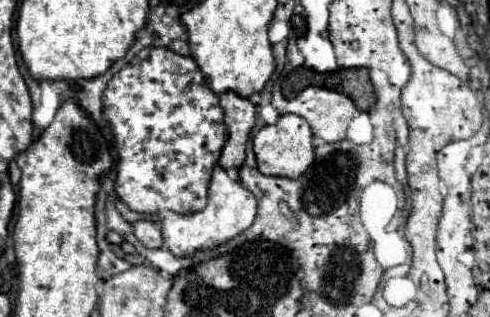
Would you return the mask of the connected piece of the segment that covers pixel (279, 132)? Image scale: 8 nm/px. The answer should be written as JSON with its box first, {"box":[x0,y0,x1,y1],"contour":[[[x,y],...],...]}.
{"box":[254,115,314,179],"contour":[[[280,115],[280,119],[274,125],[264,125],[256,133],[254,153],[256,153],[256,161],[258,161],[258,171],[262,175],[278,175],[278,177],[296,179],[314,161],[310,125],[300,115]]]}

